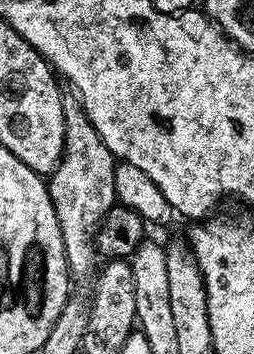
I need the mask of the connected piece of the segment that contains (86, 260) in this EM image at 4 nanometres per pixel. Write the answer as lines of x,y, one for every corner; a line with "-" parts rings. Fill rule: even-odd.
79,103
64,105
64,155
47,181
48,193
62,230
62,242
68,259
68,270
73,277
88,276
97,271
96,233
105,216
113,211
117,203
115,192
115,170
118,161
106,142
94,130
88,115

